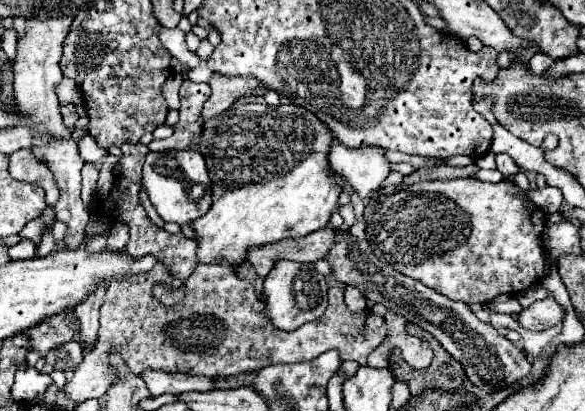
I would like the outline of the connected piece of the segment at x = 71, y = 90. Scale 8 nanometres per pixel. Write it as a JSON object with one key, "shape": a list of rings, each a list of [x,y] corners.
{"shape":[[[62,80],[56,86],[56,94],[58,94],[60,102],[68,102],[68,104],[74,104],[74,106],[82,102],[82,92],[74,84],[74,80]]]}

